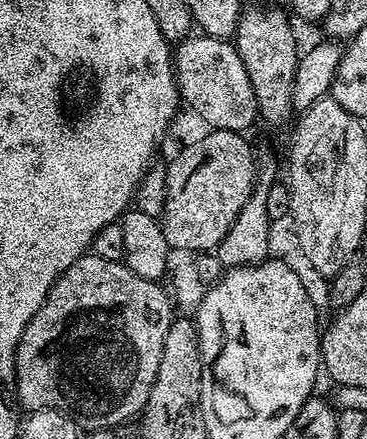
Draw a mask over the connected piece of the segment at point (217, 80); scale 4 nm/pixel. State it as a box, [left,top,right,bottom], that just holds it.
[172,34,258,132]

